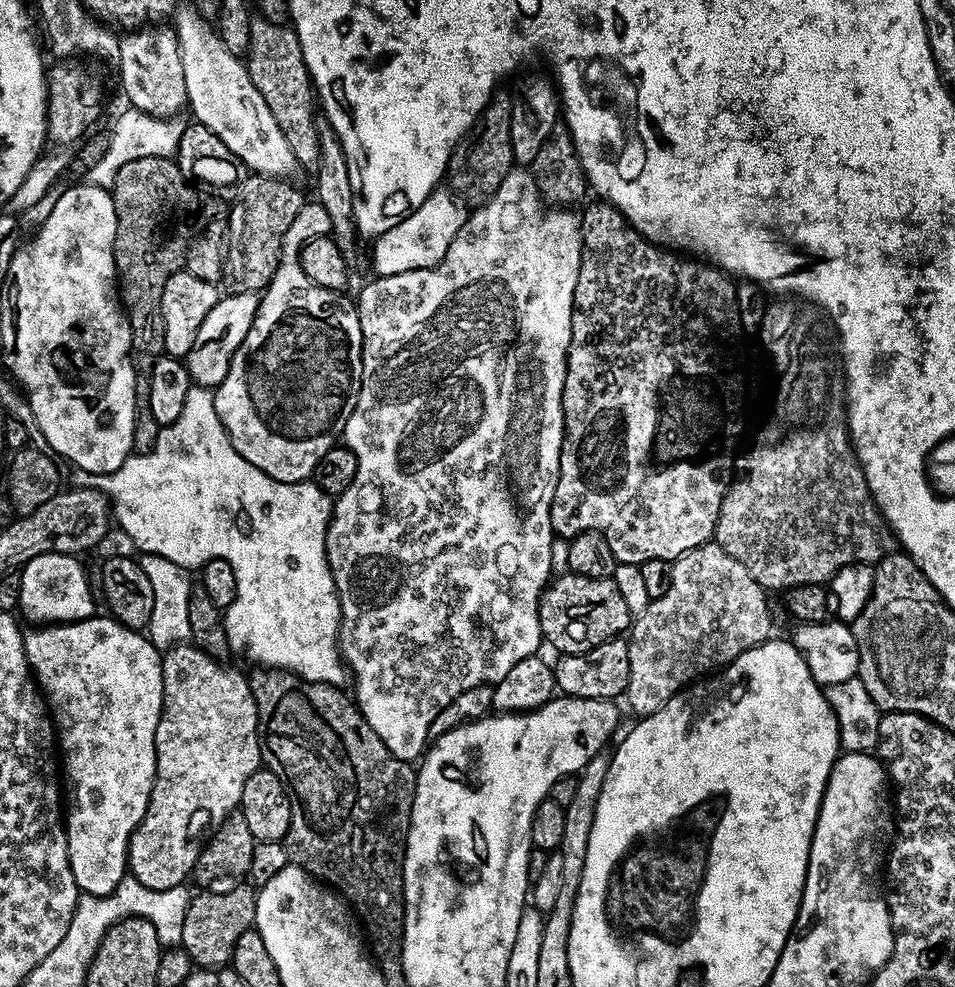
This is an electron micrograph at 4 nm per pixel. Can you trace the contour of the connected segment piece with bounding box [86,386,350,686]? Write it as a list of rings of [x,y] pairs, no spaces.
[[[193,386],[188,392],[186,406],[182,406],[182,414],[178,414],[178,418],[173,424],[166,424],[161,427],[160,432],[156,435],[156,444],[149,452],[130,454],[124,459],[122,466],[118,466],[118,470],[89,475],[86,484],[87,487],[96,488],[108,497],[110,511],[115,523],[122,530],[126,530],[126,534],[130,534],[130,538],[134,538],[136,547],[141,553],[160,555],[162,558],[169,559],[170,562],[183,566],[191,566],[190,564],[203,566],[212,560],[225,560],[230,562],[230,566],[234,566],[234,574],[238,578],[238,594],[234,598],[234,602],[228,608],[223,609],[222,612],[228,647],[233,653],[237,652],[238,655],[253,660],[253,665],[282,668],[286,672],[295,672],[296,675],[310,682],[335,684],[337,686],[344,686],[344,683],[349,683],[350,673],[338,647],[340,639],[340,596],[336,593],[336,583],[332,577],[332,571],[328,565],[328,555],[326,554],[326,534],[328,533],[328,523],[332,521],[333,497],[327,496],[314,482],[298,484],[278,482],[262,470],[258,470],[258,466],[246,462],[246,458],[242,458],[242,454],[238,454],[238,450],[234,450],[232,439],[228,436],[228,432],[218,418],[213,389]]]

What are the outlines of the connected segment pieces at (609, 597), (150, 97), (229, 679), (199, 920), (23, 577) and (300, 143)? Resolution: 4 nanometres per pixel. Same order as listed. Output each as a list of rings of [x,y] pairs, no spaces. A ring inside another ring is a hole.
[[[567,571],[563,575],[557,575],[544,589],[544,595],[540,597],[540,634],[543,643],[547,647],[549,644],[550,647],[557,648],[557,653],[565,656],[573,656],[607,640],[617,639],[621,634],[629,631],[633,619],[621,591],[612,578],[606,580],[586,578],[576,572]]]
[[[148,26],[152,28],[140,28],[137,32],[132,32],[129,36],[126,34],[120,36],[120,59],[118,61],[118,67],[120,67],[120,84],[124,87],[124,92],[128,95],[127,103],[131,105],[131,107],[137,108],[138,110],[142,110],[146,114],[150,114],[151,116],[162,116],[165,118],[175,117],[177,114],[180,114],[180,111],[185,111],[188,95],[186,94],[186,78],[182,74],[182,54],[180,53],[180,43],[178,42],[178,38],[176,37],[175,31],[171,27],[168,28],[160,28],[164,26]]]
[[[181,642],[167,649],[162,656],[162,678],[164,679],[164,709],[158,722],[158,730],[154,734],[154,746],[156,747],[156,777],[152,783],[152,793],[148,799],[148,809],[142,818],[142,822],[134,830],[134,834],[128,843],[127,871],[142,886],[150,886],[150,890],[170,890],[179,888],[185,883],[184,879],[191,877],[196,870],[196,863],[200,857],[205,843],[224,824],[225,820],[233,812],[240,808],[242,790],[246,780],[250,778],[262,764],[262,749],[260,746],[260,719],[258,718],[258,706],[254,702],[254,694],[248,685],[248,676],[240,673],[236,668],[227,668],[223,659],[214,657],[205,652],[203,648],[196,647],[191,642]]]
[[[232,888],[229,892],[200,890],[197,896],[195,893],[191,897],[186,918],[182,922],[180,944],[197,969],[220,970],[231,965],[238,938],[253,931],[256,924],[256,892],[248,888]]]
[[[38,554],[19,569],[20,606],[19,611],[40,626],[49,624],[73,624],[79,620],[95,617],[94,598],[88,585],[85,565],[75,556],[66,554]]]
[[[263,18],[253,19],[246,63],[254,86],[258,86],[258,94],[266,98],[266,106],[270,106],[274,122],[278,122],[278,130],[282,130],[286,142],[290,142],[297,165],[303,166],[308,160],[308,140],[316,142],[319,138],[316,130],[318,114],[312,110],[314,89],[295,28]]]

